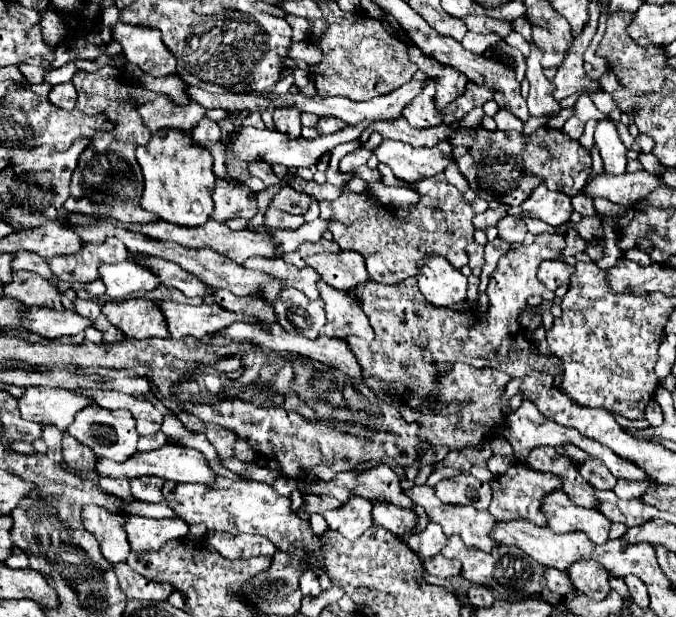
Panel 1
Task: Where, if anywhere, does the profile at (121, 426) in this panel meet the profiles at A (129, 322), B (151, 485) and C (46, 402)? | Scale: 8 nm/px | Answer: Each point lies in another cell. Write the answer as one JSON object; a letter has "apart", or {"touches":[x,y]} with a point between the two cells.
{"A":"apart","B":"apart","C":{"touches":[76,413]}}

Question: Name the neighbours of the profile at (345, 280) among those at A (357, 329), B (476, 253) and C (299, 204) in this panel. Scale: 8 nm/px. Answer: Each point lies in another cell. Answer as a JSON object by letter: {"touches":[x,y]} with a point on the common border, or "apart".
{"A":{"touches":[334,287]},"B":"apart","C":"apart"}

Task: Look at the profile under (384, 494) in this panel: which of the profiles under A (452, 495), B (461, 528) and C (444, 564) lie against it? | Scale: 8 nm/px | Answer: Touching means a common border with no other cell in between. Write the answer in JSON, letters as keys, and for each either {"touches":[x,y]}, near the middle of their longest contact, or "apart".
{"A":"apart","B":{"touches":[407,497]},"C":"apart"}

